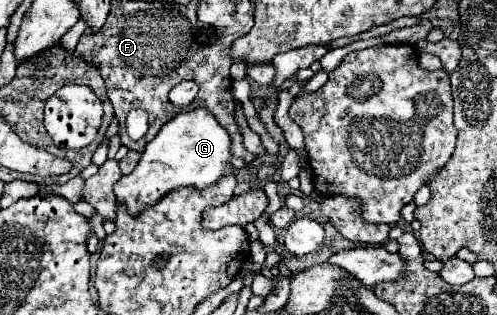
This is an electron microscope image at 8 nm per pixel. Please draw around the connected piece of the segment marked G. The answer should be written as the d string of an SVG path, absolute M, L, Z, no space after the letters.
M196 108L190 112L182 112L166 122L154 140L146 144L146 150L128 176L122 176L114 186L114 194L118 202L128 206L130 214L138 214L142 208L154 204L164 194L182 188L196 186L206 188L214 184L224 174L236 174L232 166L232 138L224 126L218 124L212 112L206 108Z

